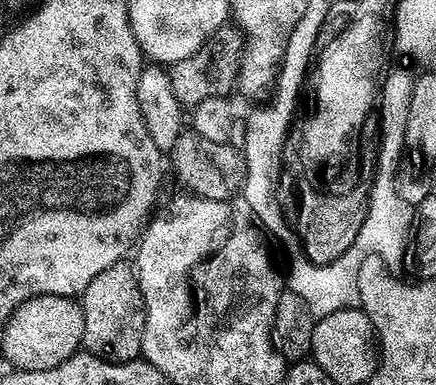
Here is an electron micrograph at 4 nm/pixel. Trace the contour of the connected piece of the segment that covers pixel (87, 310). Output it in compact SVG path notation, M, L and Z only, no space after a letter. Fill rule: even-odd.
M118 263L107 267L107 271L99 271L80 294L79 304L85 324L81 344L88 352L106 361L136 361L141 357L145 326L145 314L141 310L145 308L145 300L132 264ZM101 309L137 309L137 313L104 313Z

